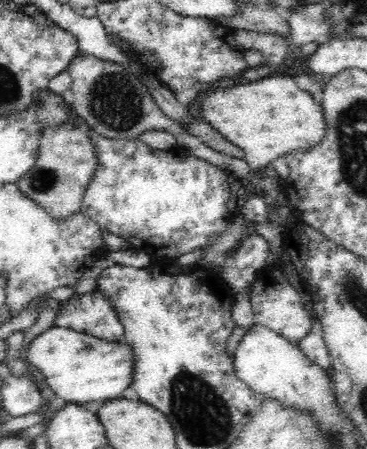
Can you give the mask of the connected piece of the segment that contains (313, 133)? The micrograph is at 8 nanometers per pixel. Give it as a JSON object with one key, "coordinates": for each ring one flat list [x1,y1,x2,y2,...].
{"coordinates":[[266,77,254,83,244,83,238,87,228,89,216,88,210,95,200,97,200,117,214,131,224,135,226,140,245,152,245,160,253,171,265,169,275,159,286,156,290,152,310,151,326,137,326,120,320,104,314,103,314,99,308,95,308,91,298,89,294,78,290,77]]}

